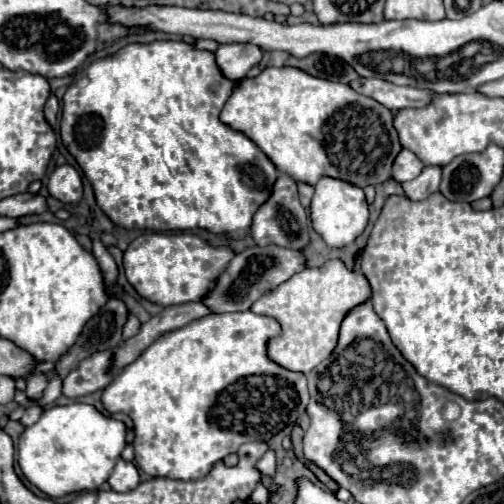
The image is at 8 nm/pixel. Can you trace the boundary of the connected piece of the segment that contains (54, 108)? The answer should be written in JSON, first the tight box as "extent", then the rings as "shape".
{"extent":[44,95,60,130],"shape":[[[50,95],[44,107],[44,115],[47,121],[50,121],[50,125],[54,130],[56,128],[59,128],[58,111],[60,111],[60,105],[58,105],[58,99],[56,99],[56,95]]]}

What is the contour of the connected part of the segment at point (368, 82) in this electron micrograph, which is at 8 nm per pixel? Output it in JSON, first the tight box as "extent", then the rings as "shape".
{"extent":[350,77,432,111],"shape":[[[358,77],[350,83],[350,87],[360,95],[372,97],[390,111],[398,111],[404,107],[424,107],[432,97],[432,91],[422,91],[416,87],[398,87],[384,79]]]}

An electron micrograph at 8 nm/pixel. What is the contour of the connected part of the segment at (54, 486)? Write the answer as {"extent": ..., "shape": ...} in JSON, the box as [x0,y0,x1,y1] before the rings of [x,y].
{"extent":[18,403,126,497],"shape":[[[72,403],[72,405],[54,405],[42,413],[42,417],[24,429],[18,443],[18,465],[24,477],[38,487],[48,497],[64,497],[80,491],[96,491],[112,473],[116,459],[120,457],[126,445],[126,425],[122,421],[110,419],[98,413],[92,405],[86,403]]]}

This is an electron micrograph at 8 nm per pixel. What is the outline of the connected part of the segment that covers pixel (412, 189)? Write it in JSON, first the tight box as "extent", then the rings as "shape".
{"extent":[402,165,442,201],"shape":[[[426,165],[416,179],[406,181],[402,187],[404,187],[406,197],[410,197],[412,201],[420,201],[438,191],[440,179],[442,179],[442,167]]]}

